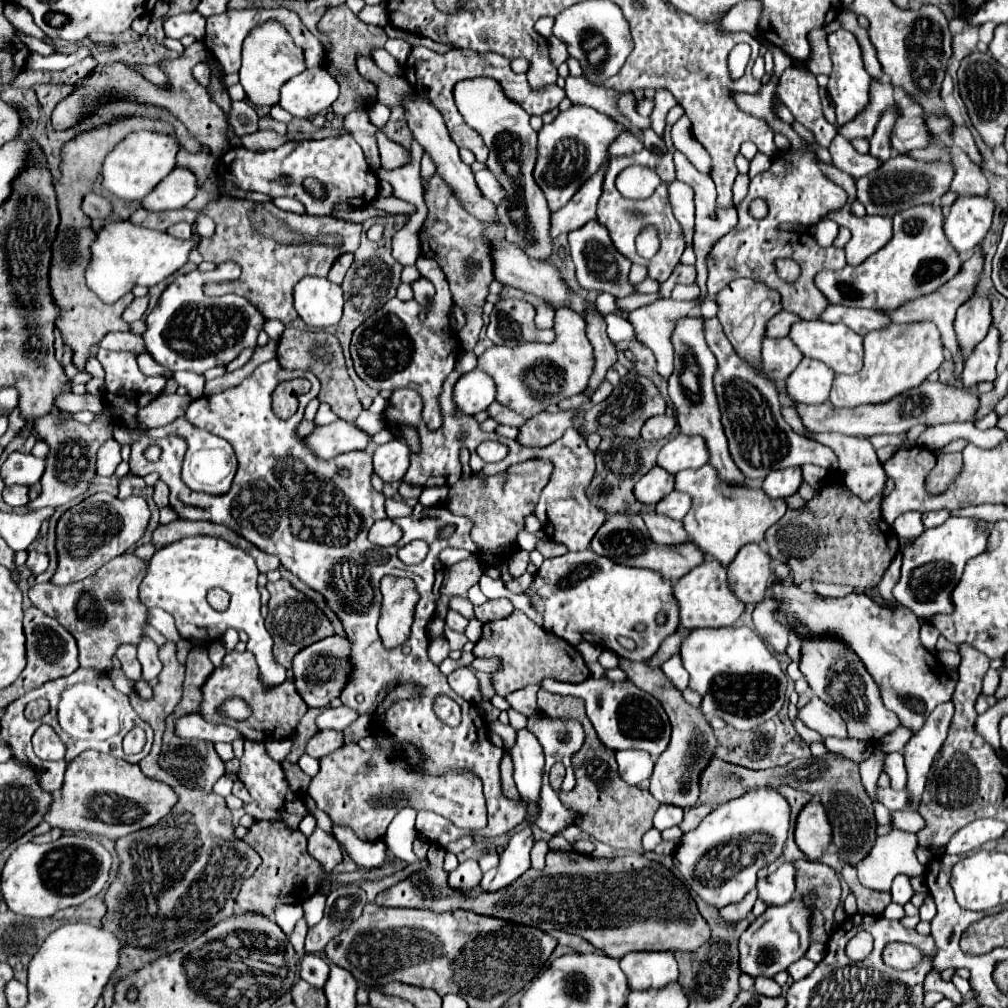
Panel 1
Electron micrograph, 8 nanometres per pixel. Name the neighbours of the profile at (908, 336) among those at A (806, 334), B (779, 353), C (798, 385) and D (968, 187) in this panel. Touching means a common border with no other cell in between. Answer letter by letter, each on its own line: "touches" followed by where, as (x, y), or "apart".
A: touches (863, 361)
B: apart
C: touches (831, 386)
D: apart

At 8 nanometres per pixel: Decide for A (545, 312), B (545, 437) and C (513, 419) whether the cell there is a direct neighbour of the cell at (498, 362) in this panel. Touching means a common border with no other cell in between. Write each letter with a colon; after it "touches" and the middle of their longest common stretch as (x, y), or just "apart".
A: touches (553, 318)
B: touches (536, 415)
C: touches (511, 409)

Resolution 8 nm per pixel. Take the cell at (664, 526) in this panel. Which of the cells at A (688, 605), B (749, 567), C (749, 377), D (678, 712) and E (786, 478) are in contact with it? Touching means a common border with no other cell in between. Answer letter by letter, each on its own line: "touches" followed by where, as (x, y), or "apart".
A: apart
B: apart
C: apart
D: apart
E: apart

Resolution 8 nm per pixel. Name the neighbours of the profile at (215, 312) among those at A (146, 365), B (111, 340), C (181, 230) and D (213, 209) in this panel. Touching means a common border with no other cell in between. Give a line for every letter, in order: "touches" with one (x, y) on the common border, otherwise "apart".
A: touches (159, 362)
B: touches (144, 343)
C: apart
D: touches (232, 292)

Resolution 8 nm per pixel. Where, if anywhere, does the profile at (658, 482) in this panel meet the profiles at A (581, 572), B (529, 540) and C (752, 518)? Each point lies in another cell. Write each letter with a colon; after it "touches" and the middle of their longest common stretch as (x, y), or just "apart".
A: apart
B: apart
C: touches (675, 481)

